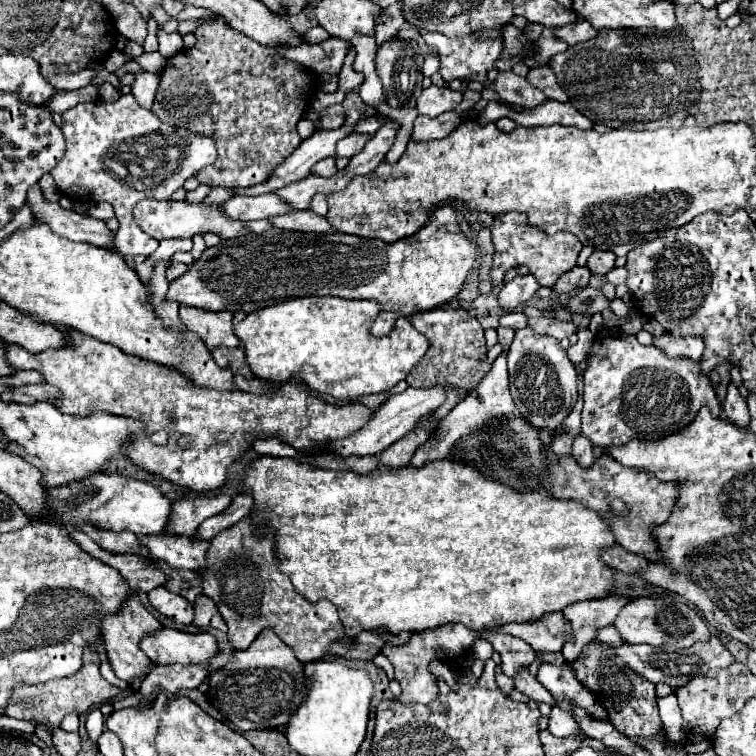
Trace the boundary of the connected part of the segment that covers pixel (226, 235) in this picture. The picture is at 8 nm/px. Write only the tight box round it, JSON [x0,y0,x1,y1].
[134,200,252,240]

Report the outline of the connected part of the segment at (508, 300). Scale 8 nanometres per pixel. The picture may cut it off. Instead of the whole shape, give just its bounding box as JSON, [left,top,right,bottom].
[500,274,540,312]

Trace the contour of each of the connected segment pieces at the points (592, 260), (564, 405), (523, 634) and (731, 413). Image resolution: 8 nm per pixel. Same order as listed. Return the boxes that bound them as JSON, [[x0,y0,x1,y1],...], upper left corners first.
[[588,250,616,274],[508,328,578,432],[498,612,572,652],[724,382,750,426]]

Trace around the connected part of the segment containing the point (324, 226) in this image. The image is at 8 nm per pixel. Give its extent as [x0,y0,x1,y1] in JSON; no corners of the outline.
[270,210,334,234]

